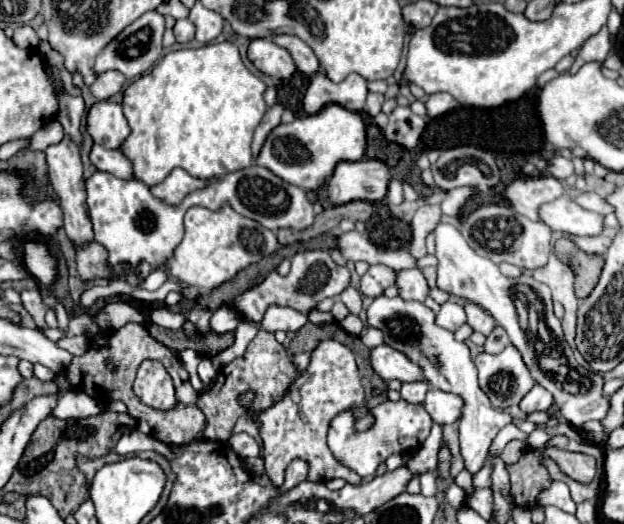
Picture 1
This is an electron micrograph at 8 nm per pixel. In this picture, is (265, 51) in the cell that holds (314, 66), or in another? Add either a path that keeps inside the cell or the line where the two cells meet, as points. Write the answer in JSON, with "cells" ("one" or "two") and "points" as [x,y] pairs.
{"cells":"two","points":[[271,40],[289,51],[289,54],[291,54],[295,61],[296,71]]}

